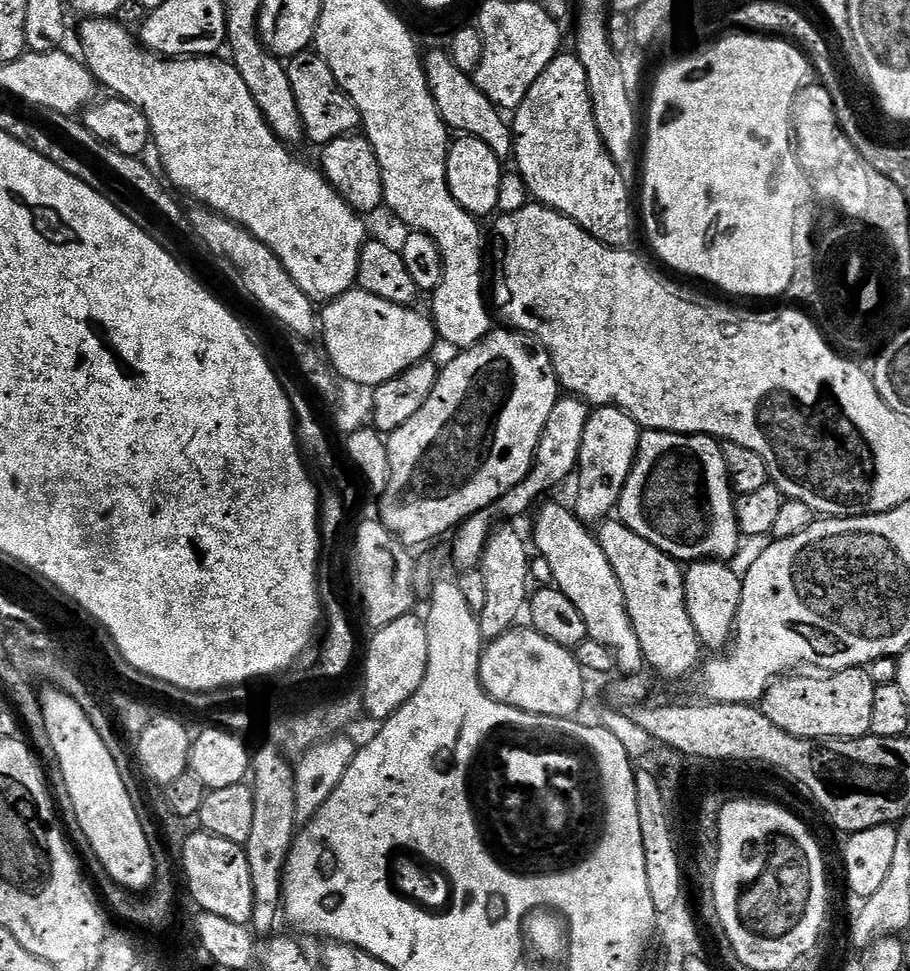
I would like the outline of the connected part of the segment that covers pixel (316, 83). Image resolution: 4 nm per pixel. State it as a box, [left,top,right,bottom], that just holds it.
[287,51,361,146]

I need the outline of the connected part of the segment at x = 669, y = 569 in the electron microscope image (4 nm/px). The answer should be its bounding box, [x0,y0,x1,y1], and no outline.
[598,518,702,680]

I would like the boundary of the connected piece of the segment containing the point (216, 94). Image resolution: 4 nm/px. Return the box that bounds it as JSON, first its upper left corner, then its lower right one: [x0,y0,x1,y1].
[79,16,366,302]

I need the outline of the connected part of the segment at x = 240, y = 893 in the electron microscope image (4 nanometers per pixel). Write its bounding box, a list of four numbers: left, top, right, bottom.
[180,830,254,924]

